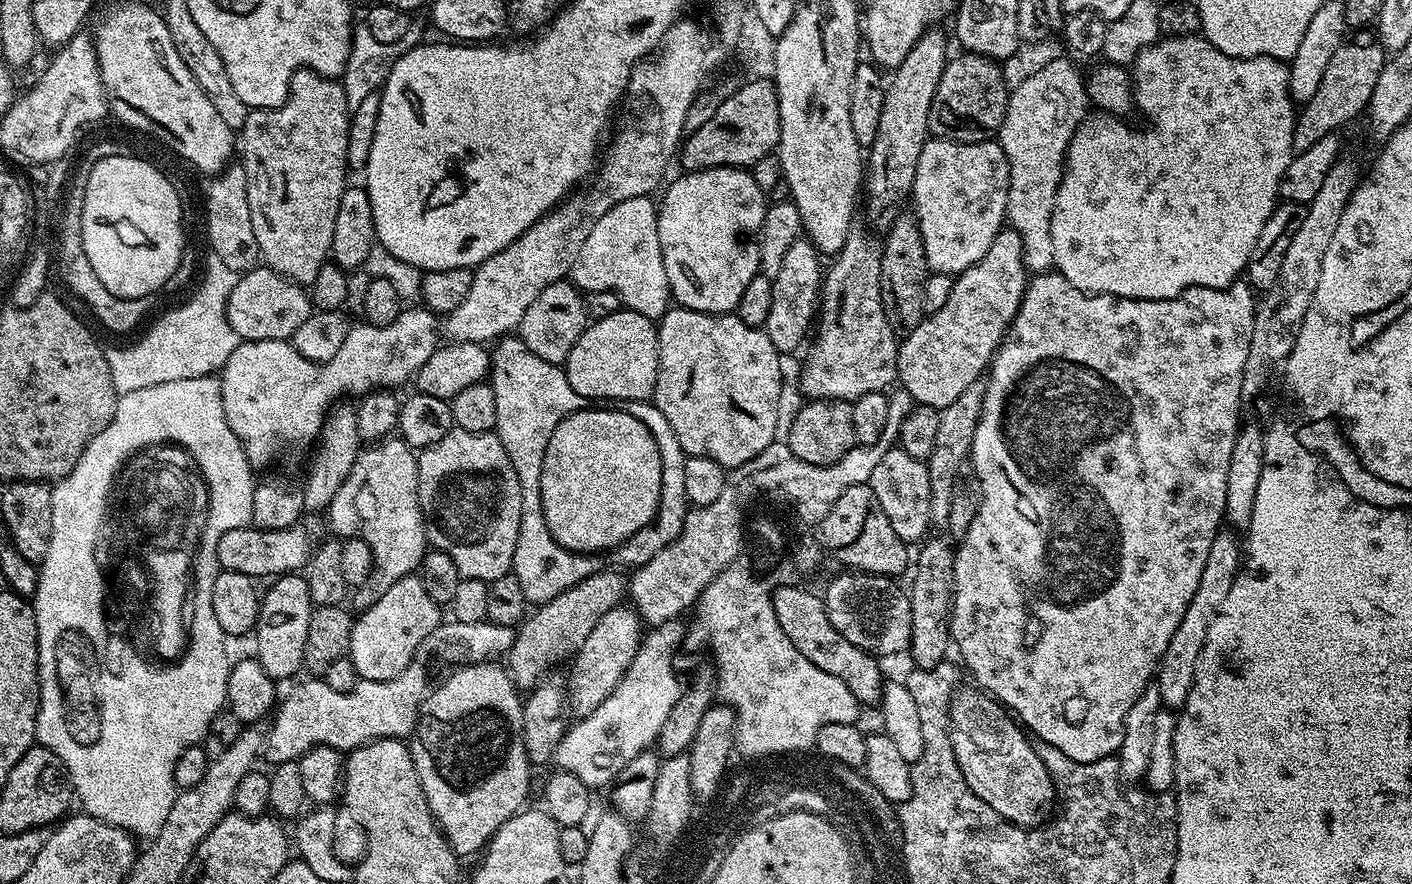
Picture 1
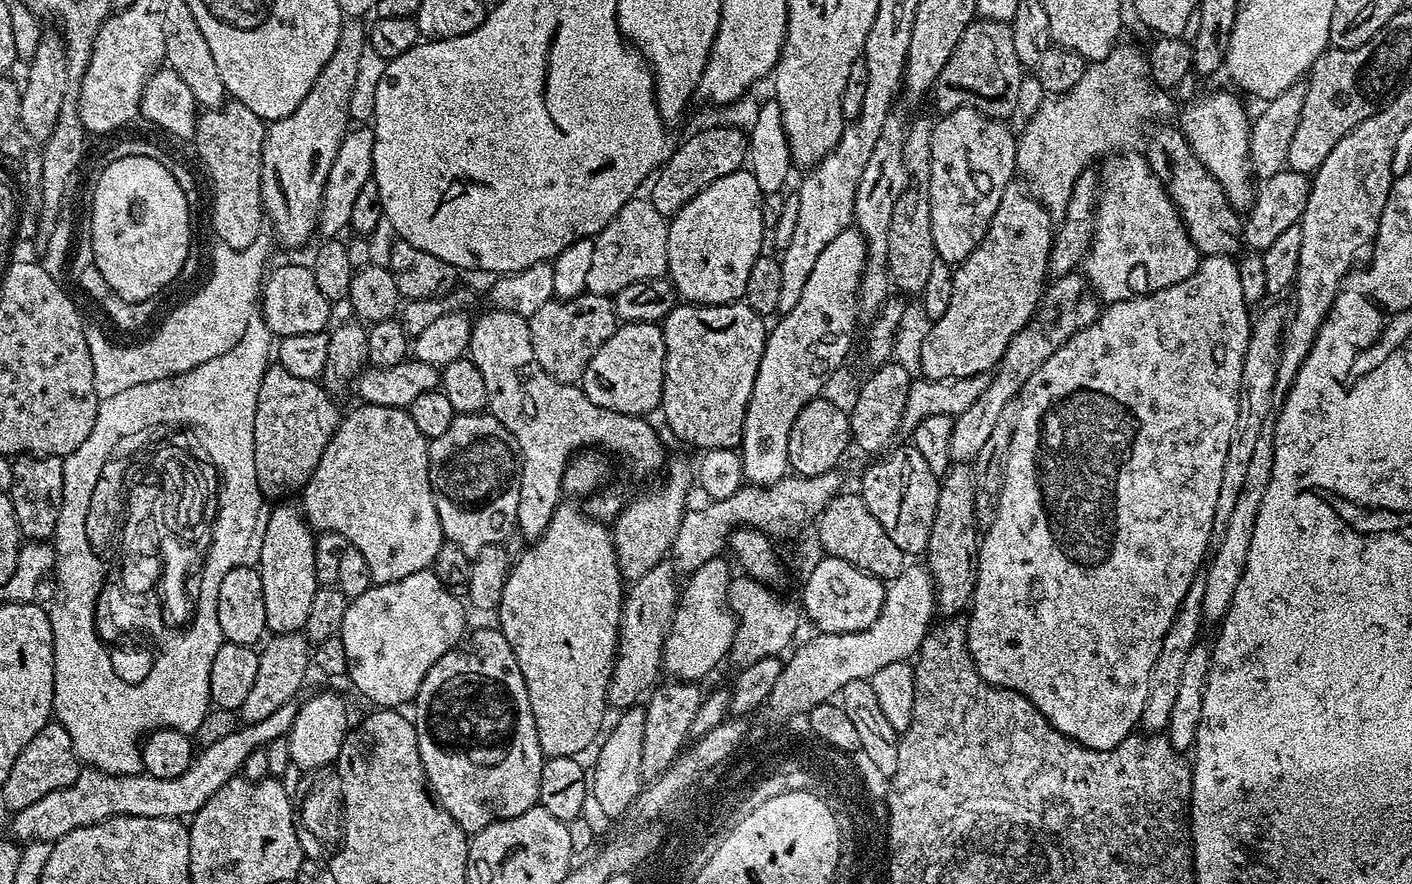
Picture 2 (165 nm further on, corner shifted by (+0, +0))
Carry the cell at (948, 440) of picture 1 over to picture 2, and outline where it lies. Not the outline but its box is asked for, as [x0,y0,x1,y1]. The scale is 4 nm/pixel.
[950,273,1101,463]

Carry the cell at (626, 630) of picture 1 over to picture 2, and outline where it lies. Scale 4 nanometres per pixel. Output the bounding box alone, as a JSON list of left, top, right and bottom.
[608,563,681,709]

